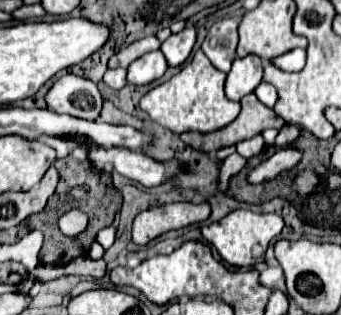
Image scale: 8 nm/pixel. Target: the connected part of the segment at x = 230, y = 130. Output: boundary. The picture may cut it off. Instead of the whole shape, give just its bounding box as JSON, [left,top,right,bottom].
[180,93,284,153]

